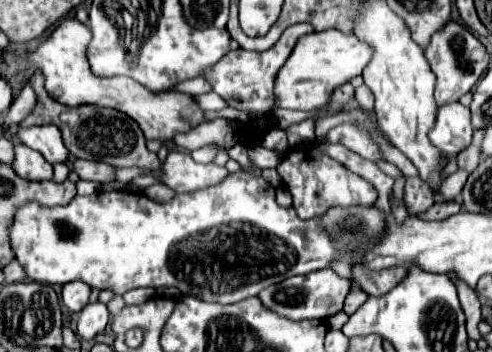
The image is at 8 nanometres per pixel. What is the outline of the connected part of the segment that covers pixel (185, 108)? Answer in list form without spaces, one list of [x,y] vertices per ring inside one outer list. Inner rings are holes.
[[[63,18],[61,24],[53,30],[53,34],[41,42],[35,50],[27,52],[25,66],[33,70],[41,70],[45,76],[45,90],[65,106],[81,106],[93,104],[103,108],[115,108],[131,116],[143,130],[145,138],[171,140],[177,132],[187,132],[195,128],[203,120],[203,110],[193,102],[193,96],[181,92],[151,92],[133,78],[117,76],[117,78],[101,78],[95,76],[89,68],[85,50],[89,44],[91,32],[77,18]]]

